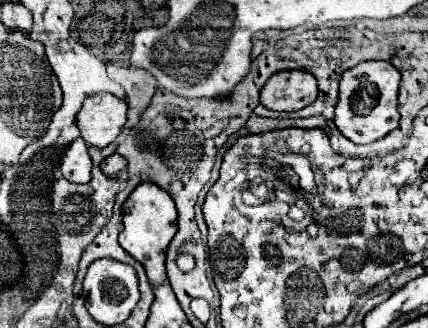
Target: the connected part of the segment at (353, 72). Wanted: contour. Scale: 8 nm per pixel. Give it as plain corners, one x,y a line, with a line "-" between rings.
361,62
341,76
339,102
335,106
335,126
339,132
355,144
369,144
399,126
397,90
401,74
389,62

